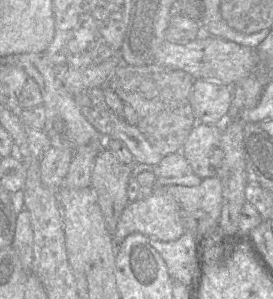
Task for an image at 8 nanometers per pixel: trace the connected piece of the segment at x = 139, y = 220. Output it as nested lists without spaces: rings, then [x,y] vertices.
[[[155,191],[150,197],[128,202],[112,235],[115,251],[132,233],[163,242],[175,241],[185,233],[177,201],[166,192]]]

